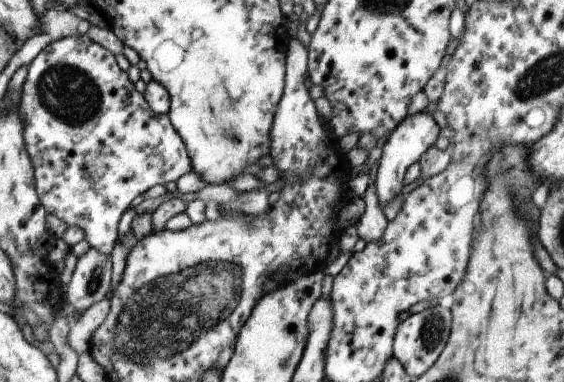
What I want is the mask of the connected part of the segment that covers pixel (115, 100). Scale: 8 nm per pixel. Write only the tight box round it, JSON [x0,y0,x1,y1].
[17,34,191,255]

